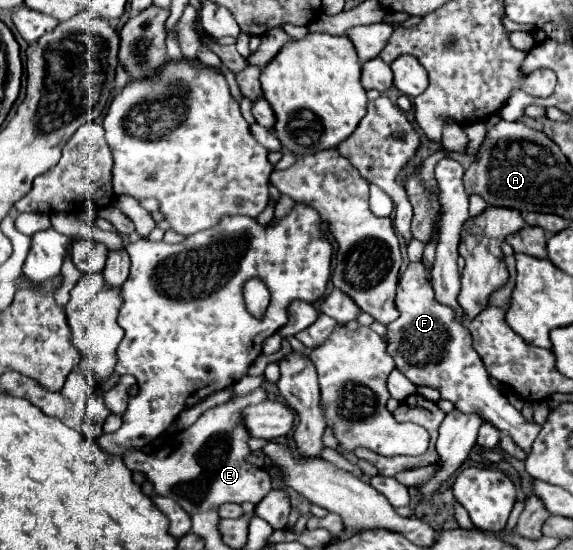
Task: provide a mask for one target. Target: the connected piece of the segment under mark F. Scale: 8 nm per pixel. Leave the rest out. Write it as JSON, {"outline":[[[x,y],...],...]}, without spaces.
{"outline":[[[410,262],[406,272],[400,276],[394,304],[400,316],[386,326],[386,350],[394,358],[396,370],[416,386],[436,388],[444,400],[454,404],[456,410],[480,416],[484,422],[490,422],[500,432],[508,434],[524,452],[530,452],[540,426],[528,424],[522,414],[510,406],[506,396],[490,384],[484,362],[472,348],[472,334],[456,318],[454,308],[436,300],[430,270],[422,262]]]}

